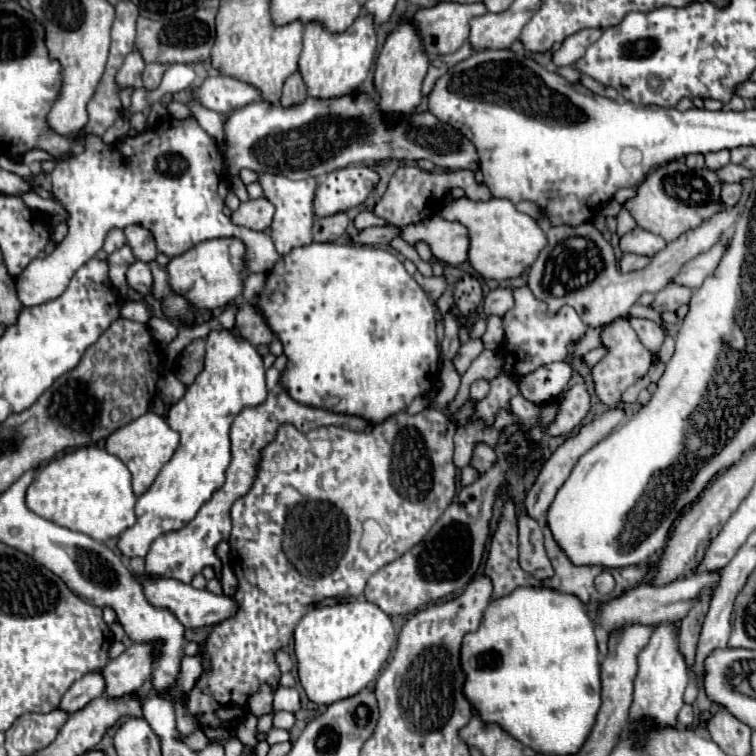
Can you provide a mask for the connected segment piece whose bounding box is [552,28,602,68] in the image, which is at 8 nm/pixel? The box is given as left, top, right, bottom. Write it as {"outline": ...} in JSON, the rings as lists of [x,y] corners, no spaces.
{"outline":[[[592,28],[572,34],[562,42],[562,48],[552,54],[552,64],[556,68],[576,64],[582,58],[582,54],[588,50],[588,46],[592,46],[600,38],[600,34],[602,30],[592,30]]]}

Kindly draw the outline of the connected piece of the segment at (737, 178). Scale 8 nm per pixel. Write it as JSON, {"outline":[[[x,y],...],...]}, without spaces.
{"outline":[[[728,164],[728,166],[720,168],[716,174],[718,174],[718,178],[720,178],[724,184],[742,182],[742,180],[752,180],[752,178],[754,178],[754,172],[746,170],[744,166],[736,166],[736,164]]]}

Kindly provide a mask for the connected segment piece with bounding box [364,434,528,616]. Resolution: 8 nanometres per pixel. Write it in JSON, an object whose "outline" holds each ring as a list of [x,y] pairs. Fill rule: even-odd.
{"outline":[[[514,434],[506,446],[496,446],[498,462],[492,466],[492,470],[488,470],[474,484],[458,492],[456,500],[446,508],[446,512],[430,528],[430,532],[424,536],[422,542],[418,542],[410,552],[406,552],[398,560],[386,564],[368,580],[366,590],[364,590],[364,596],[368,602],[378,604],[388,616],[412,614],[420,606],[428,602],[436,602],[468,586],[468,582],[474,578],[480,566],[484,546],[490,534],[490,518],[492,518],[492,506],[496,500],[496,488],[502,484],[502,480],[510,472],[504,456],[510,450],[514,450],[514,446],[518,446],[518,454],[522,456],[528,454],[528,446],[522,434]]]}

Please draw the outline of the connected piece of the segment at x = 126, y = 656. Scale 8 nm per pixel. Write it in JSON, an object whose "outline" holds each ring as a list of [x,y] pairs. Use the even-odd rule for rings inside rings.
{"outline":[[[128,642],[126,650],[102,668],[106,698],[122,698],[122,694],[134,694],[146,680],[150,680],[150,664],[152,648],[146,644]]]}

